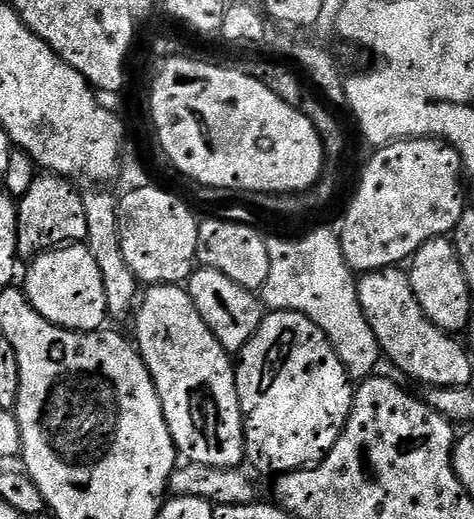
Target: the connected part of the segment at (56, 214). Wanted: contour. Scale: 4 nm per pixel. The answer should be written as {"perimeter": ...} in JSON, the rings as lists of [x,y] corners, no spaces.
{"perimeter":[[[41,173],[35,181],[31,181],[31,189],[27,189],[27,193],[17,203],[17,253],[22,260],[32,261],[38,255],[42,255],[44,251],[54,251],[56,247],[64,247],[66,245],[81,245],[85,243],[87,237],[87,209],[83,209],[83,194],[80,190],[73,188],[74,180],[63,175],[54,175],[52,173]]]}

